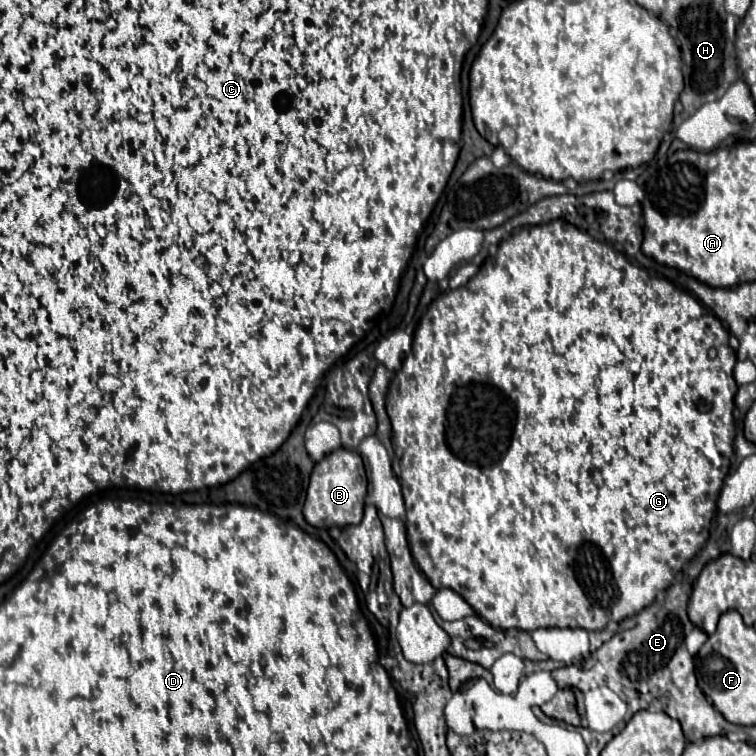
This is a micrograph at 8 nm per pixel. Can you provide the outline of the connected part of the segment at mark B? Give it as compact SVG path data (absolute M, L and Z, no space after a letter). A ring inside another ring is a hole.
M339 448L315 464L307 488L303 516L315 528L333 528L333 526L343 528L359 524L363 518L365 494L367 494L367 478L361 456L355 450Z

